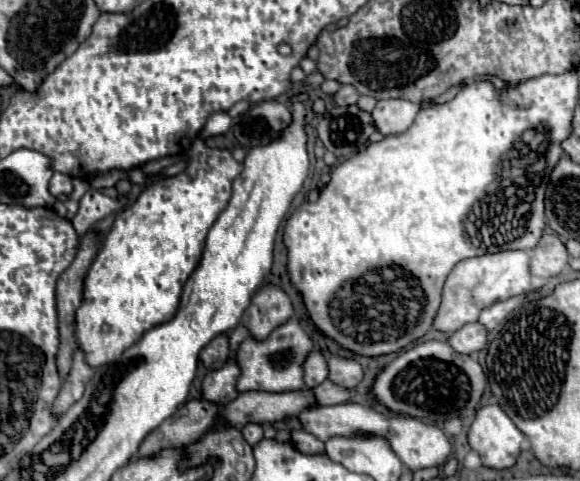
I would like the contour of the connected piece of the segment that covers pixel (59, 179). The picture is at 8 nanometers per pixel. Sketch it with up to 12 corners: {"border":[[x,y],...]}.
{"border":[[55,172],[49,182],[53,196],[71,194],[71,176]]}

